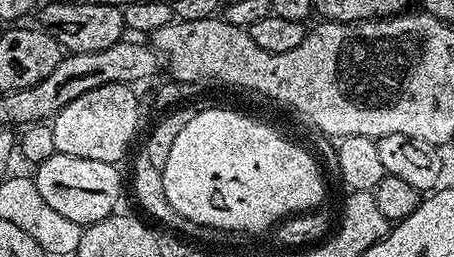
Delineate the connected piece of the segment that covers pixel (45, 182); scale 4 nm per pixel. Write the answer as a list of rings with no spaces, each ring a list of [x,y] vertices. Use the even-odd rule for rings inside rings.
[[[56,151],[51,158],[47,158],[47,162],[36,165],[35,179],[39,194],[43,194],[43,202],[47,202],[47,206],[63,214],[63,218],[71,218],[71,222],[88,226],[118,211],[117,203],[121,200],[119,169],[117,164]]]

